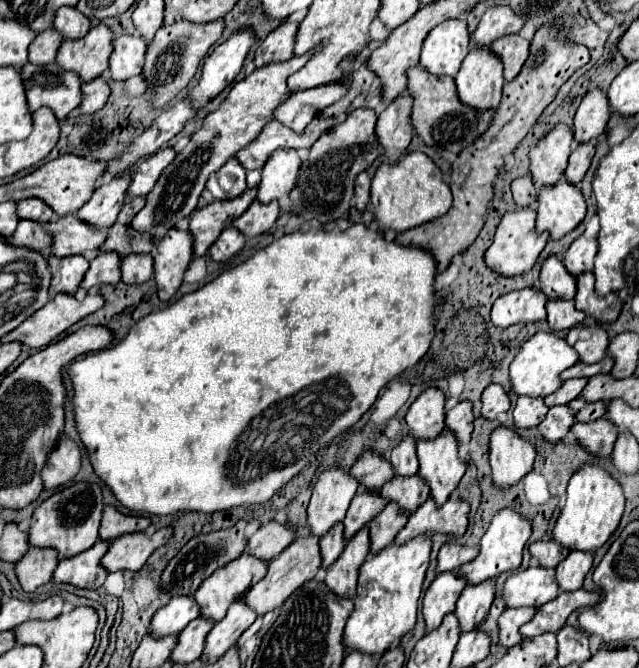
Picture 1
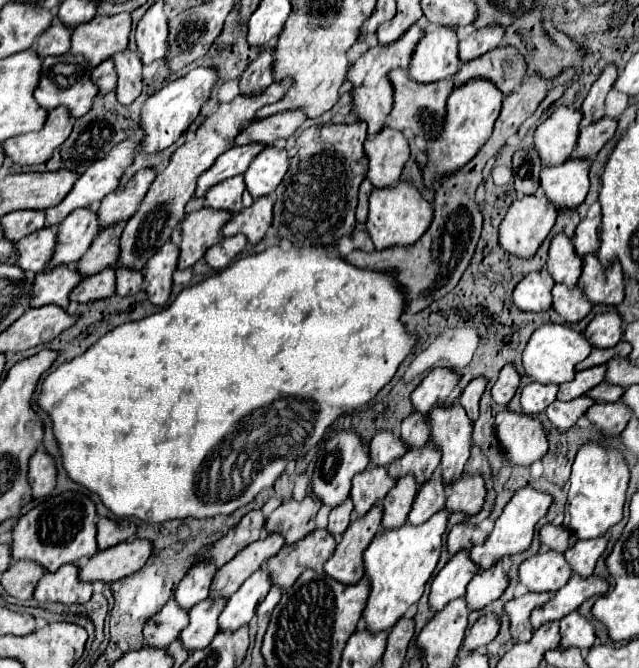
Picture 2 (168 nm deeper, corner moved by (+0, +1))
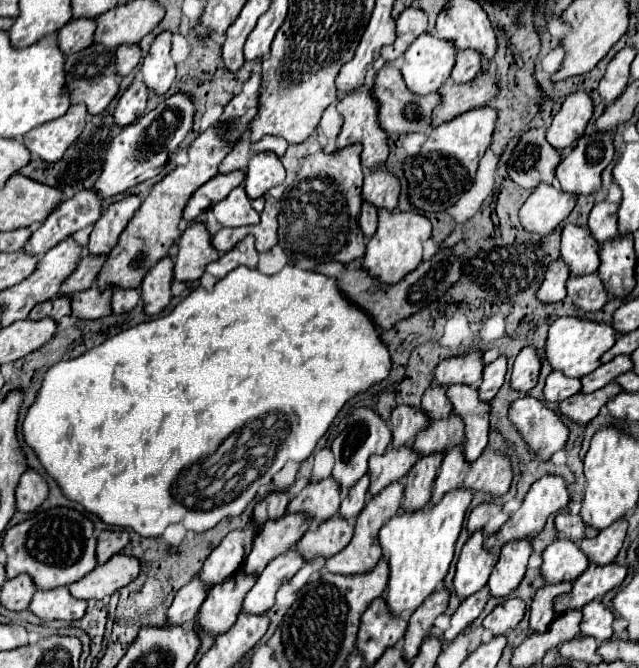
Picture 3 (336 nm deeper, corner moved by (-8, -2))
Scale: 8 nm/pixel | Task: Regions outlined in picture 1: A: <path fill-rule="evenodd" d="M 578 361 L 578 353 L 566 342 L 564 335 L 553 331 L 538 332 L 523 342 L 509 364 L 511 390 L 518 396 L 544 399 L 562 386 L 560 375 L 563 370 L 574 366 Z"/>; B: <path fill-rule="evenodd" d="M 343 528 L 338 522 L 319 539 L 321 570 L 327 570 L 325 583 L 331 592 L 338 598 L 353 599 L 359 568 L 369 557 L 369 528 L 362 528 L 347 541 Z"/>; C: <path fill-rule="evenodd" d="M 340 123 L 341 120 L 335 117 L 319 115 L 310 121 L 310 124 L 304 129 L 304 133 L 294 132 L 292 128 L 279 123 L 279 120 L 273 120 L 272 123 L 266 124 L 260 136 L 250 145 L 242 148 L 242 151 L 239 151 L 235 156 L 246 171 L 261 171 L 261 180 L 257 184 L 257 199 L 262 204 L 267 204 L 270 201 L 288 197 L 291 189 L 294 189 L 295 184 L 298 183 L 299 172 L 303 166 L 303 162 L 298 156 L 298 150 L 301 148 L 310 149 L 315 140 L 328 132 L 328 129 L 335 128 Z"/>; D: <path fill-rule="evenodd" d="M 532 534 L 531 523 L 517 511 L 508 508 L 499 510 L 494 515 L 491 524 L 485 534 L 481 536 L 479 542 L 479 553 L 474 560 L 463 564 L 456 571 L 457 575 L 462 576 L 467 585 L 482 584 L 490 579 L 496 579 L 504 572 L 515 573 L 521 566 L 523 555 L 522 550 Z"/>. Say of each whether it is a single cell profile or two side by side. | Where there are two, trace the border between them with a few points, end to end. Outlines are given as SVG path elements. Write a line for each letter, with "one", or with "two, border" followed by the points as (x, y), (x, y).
A: one
B: two, border (345, 541), (338, 558), (326, 569)
C: two, border (297, 151), (293, 148), (277, 149), (265, 161), (261, 170)
D: one

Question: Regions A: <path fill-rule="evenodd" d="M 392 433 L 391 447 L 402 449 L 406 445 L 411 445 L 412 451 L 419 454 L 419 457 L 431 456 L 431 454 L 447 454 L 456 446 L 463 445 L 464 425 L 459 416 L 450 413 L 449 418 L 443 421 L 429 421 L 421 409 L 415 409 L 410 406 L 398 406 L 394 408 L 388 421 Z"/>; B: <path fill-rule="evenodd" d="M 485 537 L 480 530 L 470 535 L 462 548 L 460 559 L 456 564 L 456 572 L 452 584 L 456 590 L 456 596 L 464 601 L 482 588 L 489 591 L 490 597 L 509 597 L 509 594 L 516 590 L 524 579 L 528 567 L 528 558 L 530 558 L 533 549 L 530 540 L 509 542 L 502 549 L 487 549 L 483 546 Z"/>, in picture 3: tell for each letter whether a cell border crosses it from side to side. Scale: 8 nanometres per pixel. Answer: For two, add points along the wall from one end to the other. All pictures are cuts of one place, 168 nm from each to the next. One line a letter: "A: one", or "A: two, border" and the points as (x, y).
A: two, border (430, 421), (427, 427), (410, 444)
B: two, border (498, 551), (496, 563), (488, 576), (485, 587)

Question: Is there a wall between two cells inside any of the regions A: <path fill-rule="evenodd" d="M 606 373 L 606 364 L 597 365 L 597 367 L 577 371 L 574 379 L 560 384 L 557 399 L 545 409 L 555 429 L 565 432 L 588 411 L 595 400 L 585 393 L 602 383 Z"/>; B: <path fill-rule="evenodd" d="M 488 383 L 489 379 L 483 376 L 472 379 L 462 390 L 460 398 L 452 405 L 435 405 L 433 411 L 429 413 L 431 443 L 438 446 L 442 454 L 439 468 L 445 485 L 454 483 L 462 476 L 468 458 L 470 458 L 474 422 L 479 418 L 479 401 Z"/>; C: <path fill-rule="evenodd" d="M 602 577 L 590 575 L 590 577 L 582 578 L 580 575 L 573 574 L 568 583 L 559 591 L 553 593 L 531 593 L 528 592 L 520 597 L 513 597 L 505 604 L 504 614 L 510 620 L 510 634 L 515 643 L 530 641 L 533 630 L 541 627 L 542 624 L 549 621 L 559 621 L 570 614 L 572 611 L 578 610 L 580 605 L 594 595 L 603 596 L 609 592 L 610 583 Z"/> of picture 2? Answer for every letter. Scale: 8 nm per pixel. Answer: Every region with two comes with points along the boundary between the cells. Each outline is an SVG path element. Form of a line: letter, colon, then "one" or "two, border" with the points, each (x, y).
A: two, border (584, 394), (564, 401), (557, 399)
B: two, border (456, 401), (465, 411), (473, 422)
C: two, border (552, 595), (530, 613), (529, 621), (533, 629)

